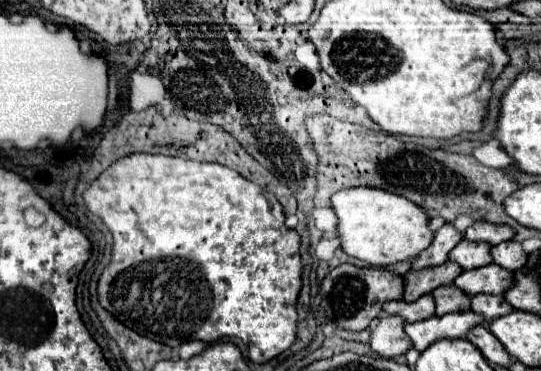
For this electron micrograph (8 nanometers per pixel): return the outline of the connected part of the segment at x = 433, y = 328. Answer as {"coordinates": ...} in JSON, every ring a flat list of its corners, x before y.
{"coordinates":[[466,311,466,313,448,313,444,317,430,317,424,319,420,323,408,323,406,325,406,333,412,339,414,347,418,351,424,351,428,345,436,343,442,337,466,337,466,333,476,327,482,325,484,317,476,315,474,311]]}

